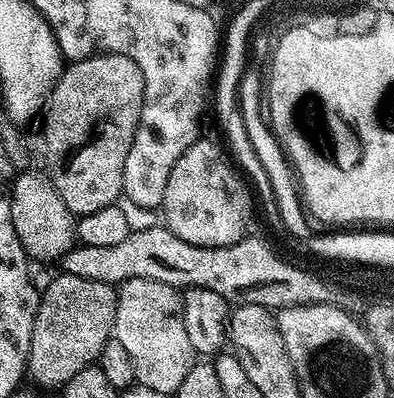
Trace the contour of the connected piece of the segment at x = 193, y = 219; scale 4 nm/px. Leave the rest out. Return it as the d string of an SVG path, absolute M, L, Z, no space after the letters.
M207 138L197 140L174 162L174 170L166 178L163 223L178 238L203 248L230 246L245 239L249 235L248 219L252 216L249 185L234 167L229 153L219 146Z

